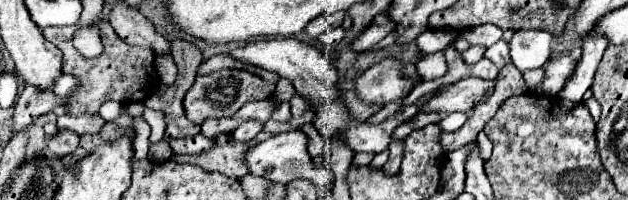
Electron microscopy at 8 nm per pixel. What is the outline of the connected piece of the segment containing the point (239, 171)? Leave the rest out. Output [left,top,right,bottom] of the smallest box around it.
[171,134,249,178]

